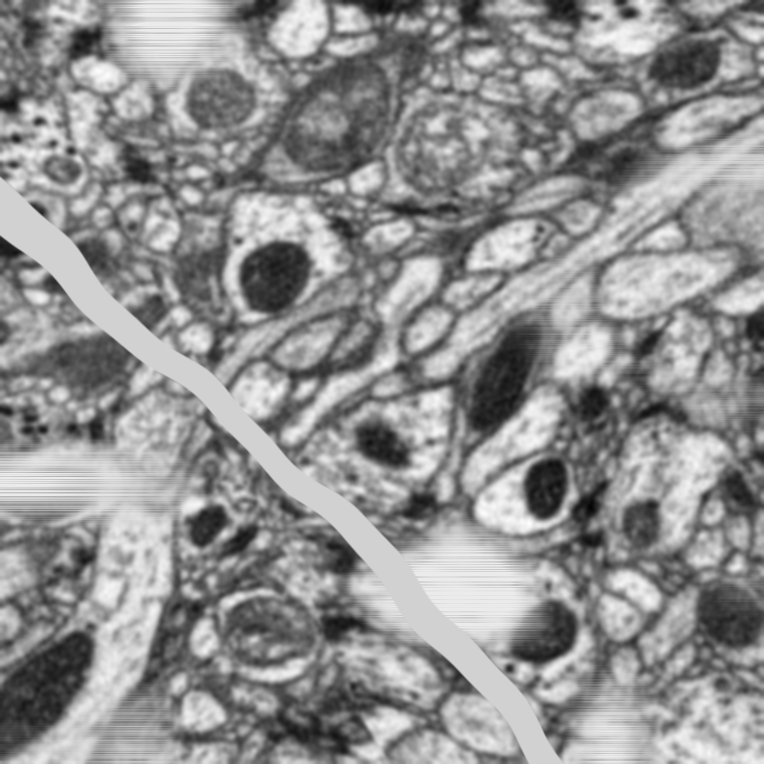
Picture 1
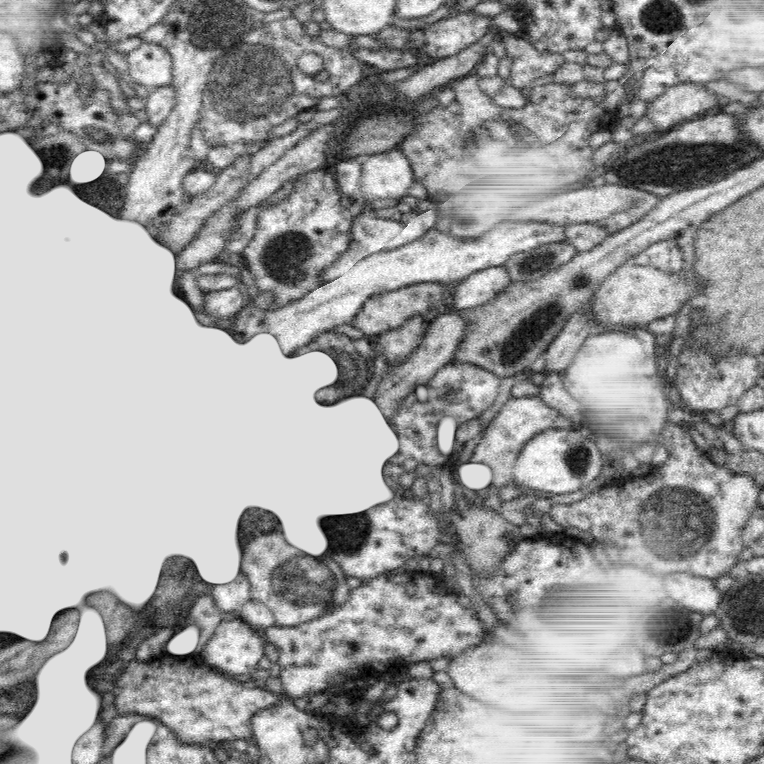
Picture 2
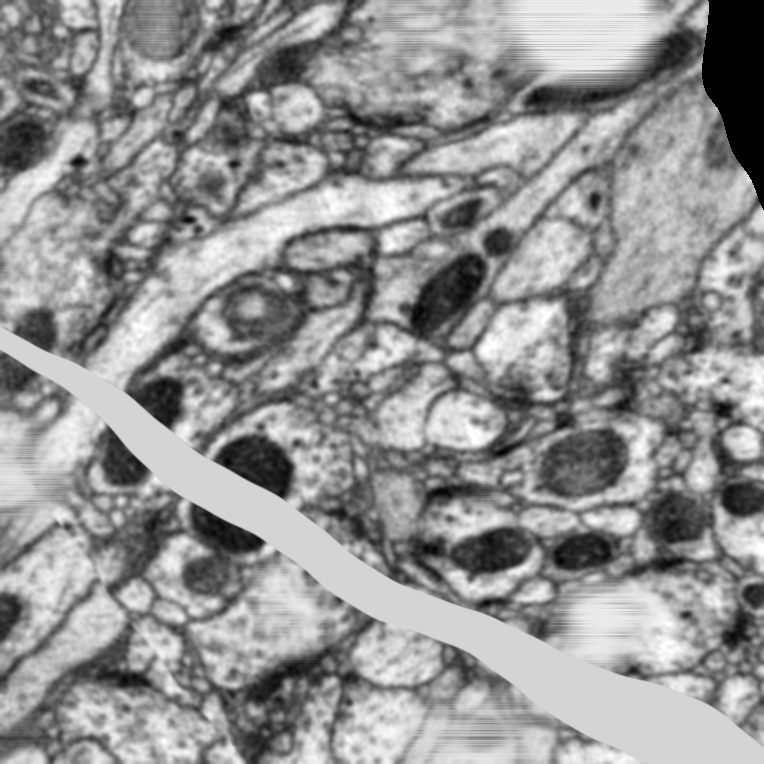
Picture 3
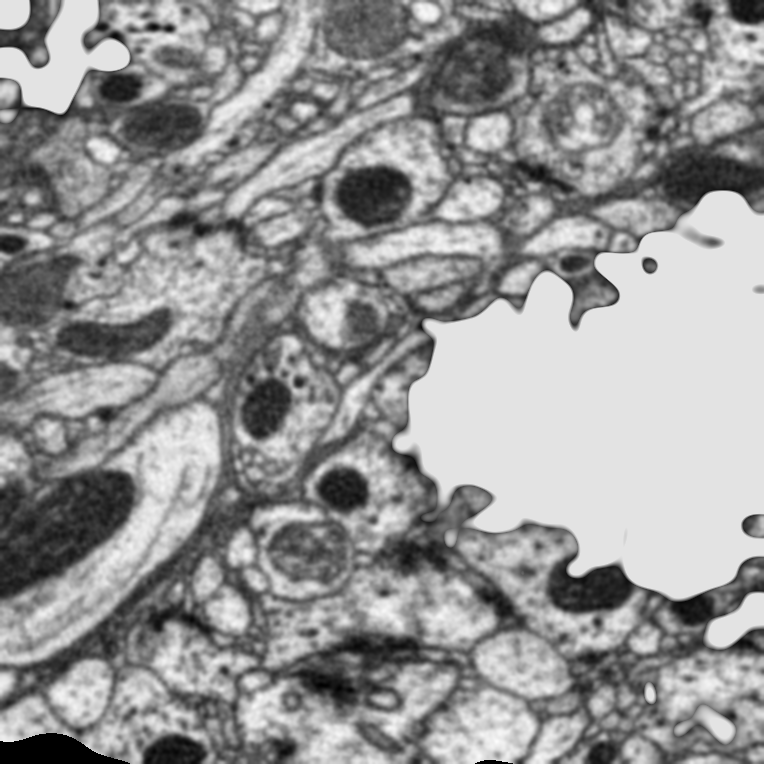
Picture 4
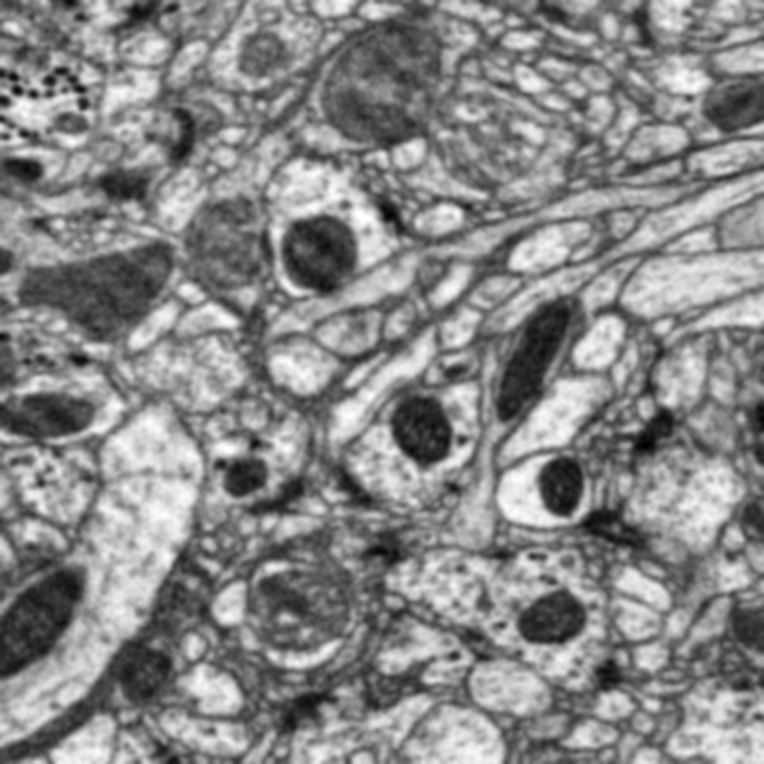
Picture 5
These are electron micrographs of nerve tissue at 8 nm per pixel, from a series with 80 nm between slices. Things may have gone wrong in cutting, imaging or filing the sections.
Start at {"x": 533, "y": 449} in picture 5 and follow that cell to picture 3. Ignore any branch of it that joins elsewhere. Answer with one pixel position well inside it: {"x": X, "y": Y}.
{"x": 398, "y": 425}

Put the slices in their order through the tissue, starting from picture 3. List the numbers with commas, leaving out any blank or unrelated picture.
3, 2, 4, 1, 5

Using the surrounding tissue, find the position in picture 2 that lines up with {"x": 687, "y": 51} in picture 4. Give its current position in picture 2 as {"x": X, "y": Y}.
{"x": 602, "y": 69}

